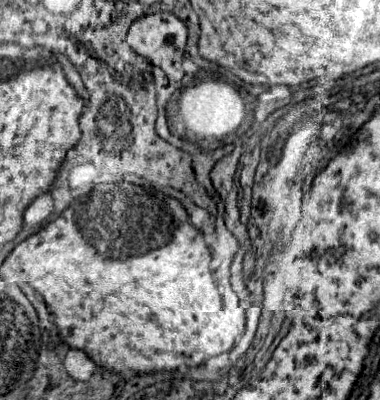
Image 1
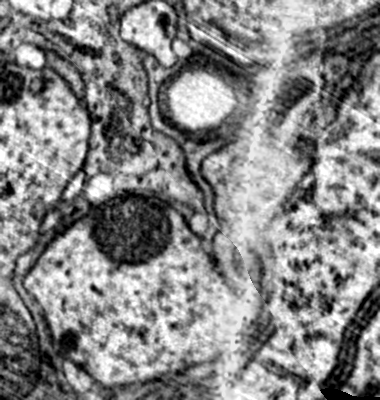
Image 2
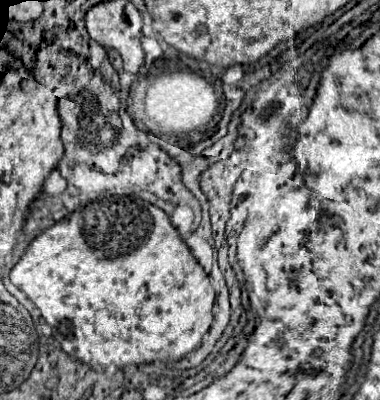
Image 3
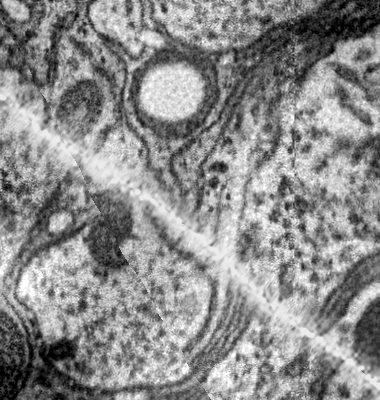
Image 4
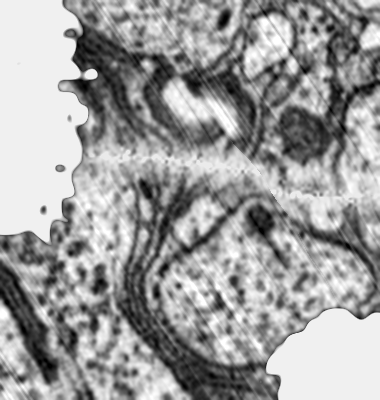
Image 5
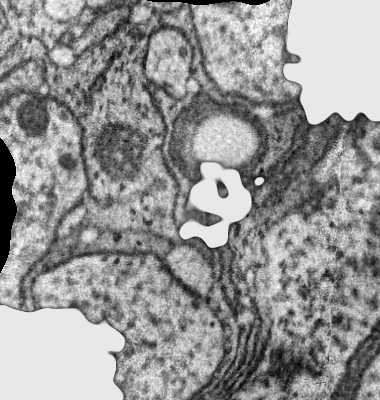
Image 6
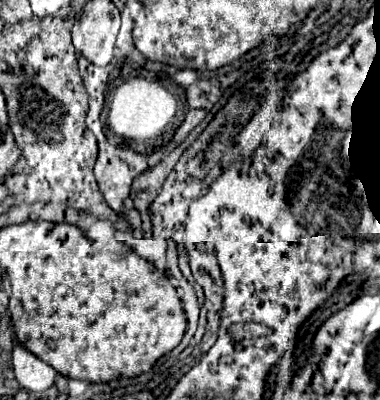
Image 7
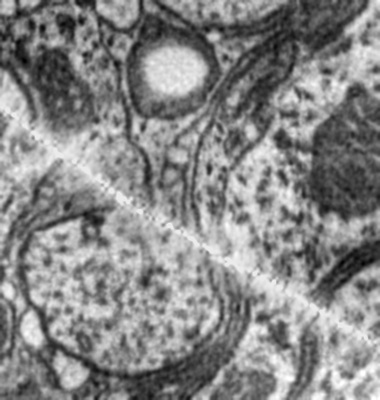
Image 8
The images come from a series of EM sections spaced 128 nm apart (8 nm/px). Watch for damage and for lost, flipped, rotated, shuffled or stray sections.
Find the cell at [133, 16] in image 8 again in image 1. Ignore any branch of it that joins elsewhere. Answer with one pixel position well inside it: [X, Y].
[161, 40]

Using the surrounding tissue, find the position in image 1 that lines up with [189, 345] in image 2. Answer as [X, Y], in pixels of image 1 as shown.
[196, 347]

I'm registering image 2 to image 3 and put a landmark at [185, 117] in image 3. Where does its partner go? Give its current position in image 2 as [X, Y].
[207, 115]

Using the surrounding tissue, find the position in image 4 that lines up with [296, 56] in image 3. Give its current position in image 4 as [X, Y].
[297, 43]

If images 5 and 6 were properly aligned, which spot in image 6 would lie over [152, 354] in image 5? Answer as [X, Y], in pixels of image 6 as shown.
[232, 399]

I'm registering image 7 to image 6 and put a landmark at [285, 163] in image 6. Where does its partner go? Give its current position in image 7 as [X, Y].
[213, 128]

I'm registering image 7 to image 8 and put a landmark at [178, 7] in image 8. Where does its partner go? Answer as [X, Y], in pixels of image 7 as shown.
[151, 49]

